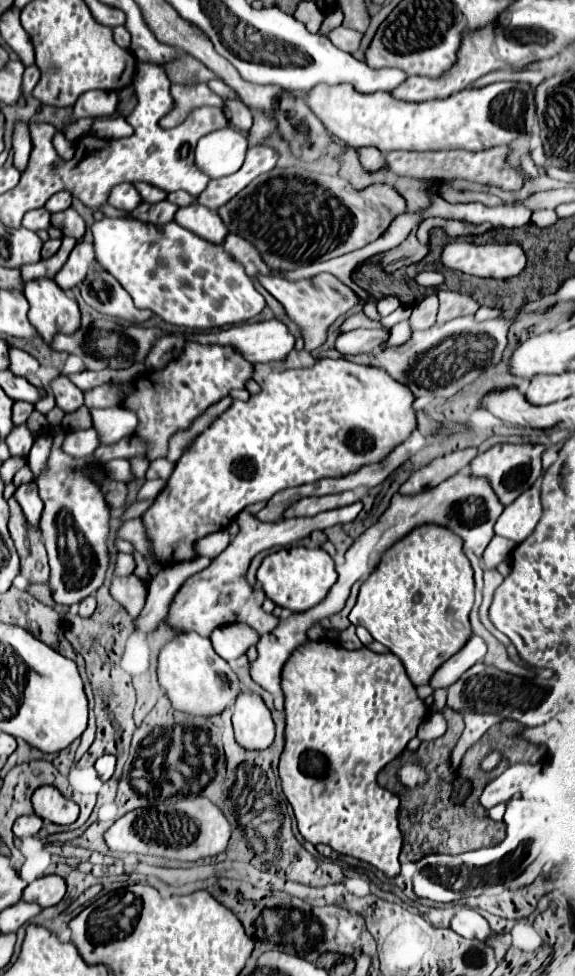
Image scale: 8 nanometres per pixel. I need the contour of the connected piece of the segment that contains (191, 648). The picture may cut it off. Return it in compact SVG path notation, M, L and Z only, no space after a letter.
M181 632L163 646L157 676L173 708L193 716L221 714L241 692L237 674L221 656L215 654L211 640L199 636L197 632Z

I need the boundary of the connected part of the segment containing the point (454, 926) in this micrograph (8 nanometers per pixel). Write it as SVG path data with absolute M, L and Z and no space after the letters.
M459 908L459 912L451 920L451 930L455 930L463 938L475 940L487 940L489 936L493 936L489 922L473 908Z

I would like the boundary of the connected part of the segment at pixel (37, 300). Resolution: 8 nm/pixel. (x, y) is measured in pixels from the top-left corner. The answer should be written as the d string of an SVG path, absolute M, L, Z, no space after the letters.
M39 278L27 282L25 298L29 300L29 322L47 344L55 334L73 334L81 326L77 302L69 300L55 280Z

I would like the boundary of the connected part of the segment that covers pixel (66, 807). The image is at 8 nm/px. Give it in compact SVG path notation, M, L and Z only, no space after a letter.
M41 786L35 790L33 808L39 818L53 824L73 824L79 816L79 806L53 786Z

